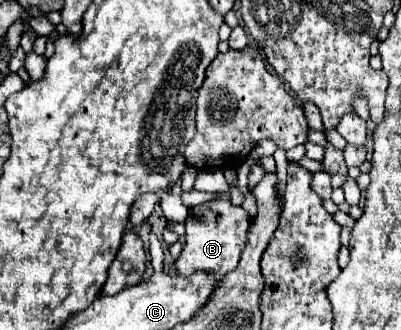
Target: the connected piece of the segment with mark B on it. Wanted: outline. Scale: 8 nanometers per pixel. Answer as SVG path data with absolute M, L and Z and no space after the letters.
M218 194L218 200L214 202L190 208L190 214L186 218L186 244L176 260L178 274L190 276L198 270L206 270L214 272L218 278L224 278L224 274L232 272L238 266L248 226L248 214L244 208L232 206L228 194Z

